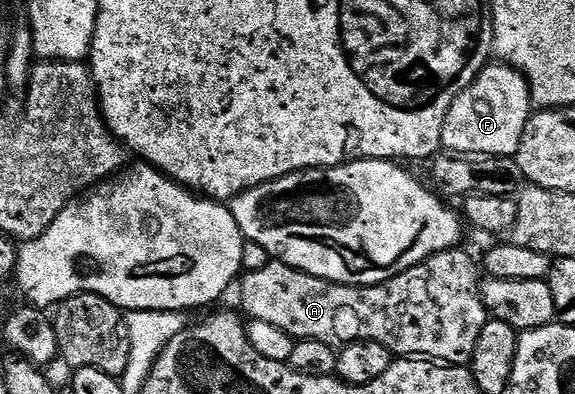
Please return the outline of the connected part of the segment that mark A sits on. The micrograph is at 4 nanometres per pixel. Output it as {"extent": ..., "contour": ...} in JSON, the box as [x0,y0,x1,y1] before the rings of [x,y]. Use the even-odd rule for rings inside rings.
{"extent":[240,251,487,366],"contour":[[[461,251],[437,252],[419,266],[382,284],[372,284],[369,288],[355,284],[332,284],[299,268],[270,262],[262,269],[245,272],[240,277],[241,304],[249,320],[277,326],[294,341],[318,340],[324,344],[344,346],[370,340],[385,346],[397,358],[428,358],[446,366],[465,366],[473,359],[475,342],[479,340],[479,330],[483,330],[487,313],[485,303],[481,301],[481,284],[477,280],[478,265],[473,265],[472,258]]]}

